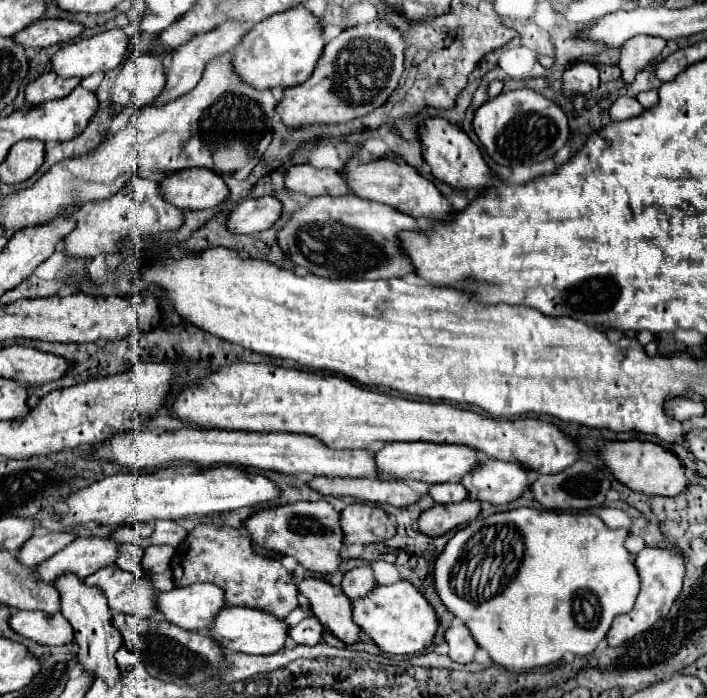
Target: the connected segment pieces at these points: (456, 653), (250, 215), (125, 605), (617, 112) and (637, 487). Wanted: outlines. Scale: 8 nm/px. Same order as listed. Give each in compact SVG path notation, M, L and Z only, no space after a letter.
M455 622L445 632L445 640L449 644L449 658L453 662L459 662L459 664L471 662L475 652L479 650L479 646L475 644L473 636L469 634L469 630L467 630L467 626L463 622Z
M275 196L243 200L227 220L227 228L235 234L257 234L271 228L283 212L283 204Z
M109 564L83 580L87 586L99 588L113 612L123 612L138 618L149 618L155 610L155 588L147 578L135 578L133 574Z
M619 96L613 106L609 108L609 116L613 122L617 120L629 120L629 118L635 118L643 112L645 108L635 100L635 98L629 98L629 96Z
M613 440L599 446L597 456L621 484L625 484L635 492L649 494L649 496L679 496L679 492L685 492L687 488L681 460L671 450L659 444L641 442L641 440L627 440L627 442Z

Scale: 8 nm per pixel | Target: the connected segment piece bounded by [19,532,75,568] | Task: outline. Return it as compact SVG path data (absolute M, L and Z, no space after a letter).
M51 532L45 536L33 536L19 550L19 562L25 564L27 568L29 566L33 568L39 562L51 558L55 552L63 550L73 540L75 540L75 534L71 534L71 532Z

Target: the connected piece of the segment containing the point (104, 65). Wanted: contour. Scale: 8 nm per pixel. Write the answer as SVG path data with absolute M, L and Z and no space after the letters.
M121 28L105 30L91 38L83 38L83 40L77 40L73 44L59 48L57 54L51 56L51 72L55 72L61 78L80 78L83 88L95 91L99 87L104 73L119 66L119 62L123 60L125 52L127 52L127 46L129 46L129 36Z

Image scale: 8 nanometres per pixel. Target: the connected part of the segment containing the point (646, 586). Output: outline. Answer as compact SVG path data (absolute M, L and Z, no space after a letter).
M643 548L637 558L635 558L635 568L641 580L641 588L635 600L635 606L617 616L607 632L607 644L609 646L619 646L625 640L637 636L639 632L645 632L647 628L651 628L659 618L665 618L673 606L673 602L677 600L681 588L683 588L683 576L685 576L685 566L683 566L683 558L681 554L669 552L669 550L661 550L661 548Z

